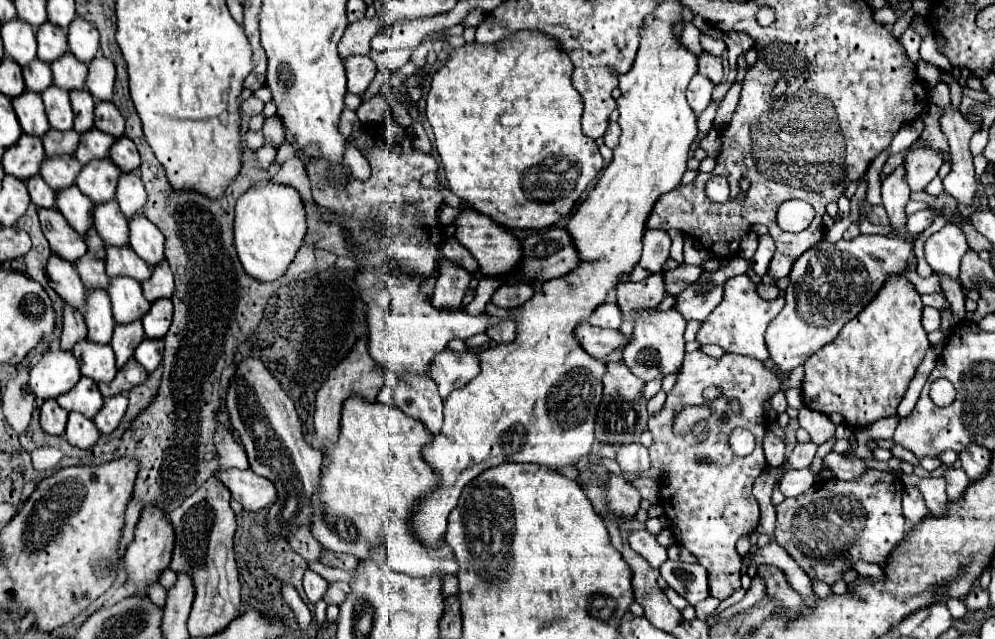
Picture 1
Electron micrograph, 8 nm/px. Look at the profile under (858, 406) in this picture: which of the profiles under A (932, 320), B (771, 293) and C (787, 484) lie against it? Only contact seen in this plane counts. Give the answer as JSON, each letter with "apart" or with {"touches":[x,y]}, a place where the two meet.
{"A":{"touches":[921,321]},"B":"apart","C":"apart"}

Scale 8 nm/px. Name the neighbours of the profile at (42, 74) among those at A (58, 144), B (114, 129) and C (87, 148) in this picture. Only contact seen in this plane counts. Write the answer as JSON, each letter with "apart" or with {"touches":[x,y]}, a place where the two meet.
{"A":"apart","B":"apart","C":"apart"}

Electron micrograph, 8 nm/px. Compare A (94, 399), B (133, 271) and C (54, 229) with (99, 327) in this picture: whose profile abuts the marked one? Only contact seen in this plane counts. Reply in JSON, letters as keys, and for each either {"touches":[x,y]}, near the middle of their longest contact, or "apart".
{"A":"apart","B":"apart","C":"apart"}

